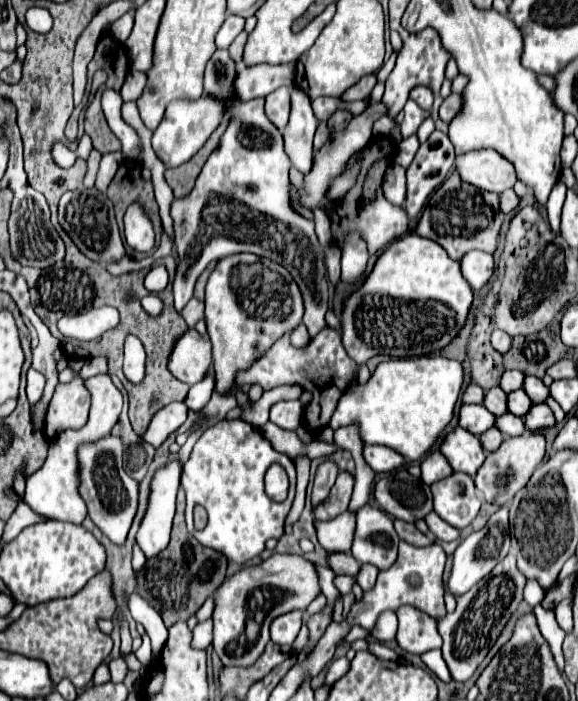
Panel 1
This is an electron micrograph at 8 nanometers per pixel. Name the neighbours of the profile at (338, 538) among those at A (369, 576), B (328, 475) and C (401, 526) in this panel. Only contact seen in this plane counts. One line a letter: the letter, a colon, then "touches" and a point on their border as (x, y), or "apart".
A: apart
B: apart
C: apart

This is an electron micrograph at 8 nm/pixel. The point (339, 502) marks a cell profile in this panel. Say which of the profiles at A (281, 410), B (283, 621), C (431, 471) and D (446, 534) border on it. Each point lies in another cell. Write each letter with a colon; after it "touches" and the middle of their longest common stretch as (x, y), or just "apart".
A: apart
B: apart
C: apart
D: apart

